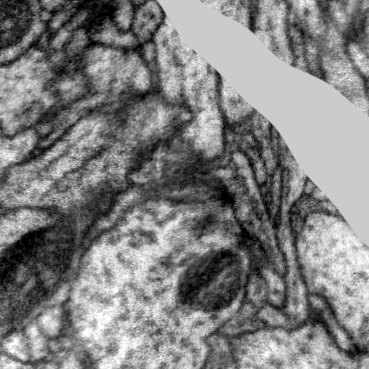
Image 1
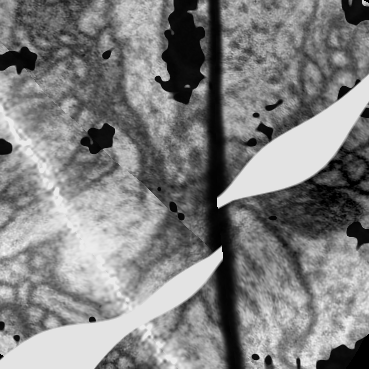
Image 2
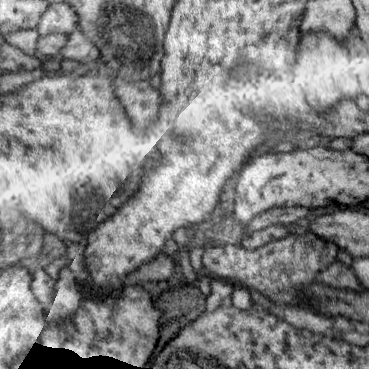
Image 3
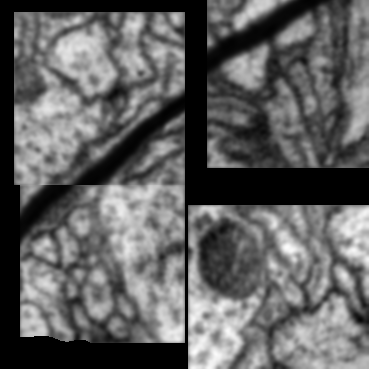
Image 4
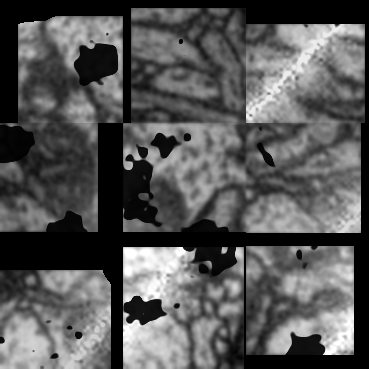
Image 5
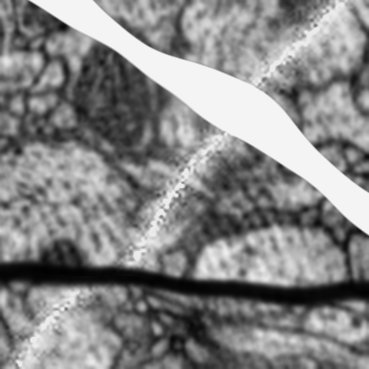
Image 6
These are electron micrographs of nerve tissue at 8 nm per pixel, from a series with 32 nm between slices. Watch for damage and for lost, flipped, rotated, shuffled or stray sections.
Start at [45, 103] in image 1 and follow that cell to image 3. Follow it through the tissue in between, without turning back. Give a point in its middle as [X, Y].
[334, 11]

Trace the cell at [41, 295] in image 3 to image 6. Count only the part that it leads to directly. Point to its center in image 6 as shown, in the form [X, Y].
[10, 305]

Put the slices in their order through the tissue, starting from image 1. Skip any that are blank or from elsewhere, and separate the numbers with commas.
1, 4, 5, 6, 2, 3

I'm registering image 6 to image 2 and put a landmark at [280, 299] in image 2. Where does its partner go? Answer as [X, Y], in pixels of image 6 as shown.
[198, 33]

